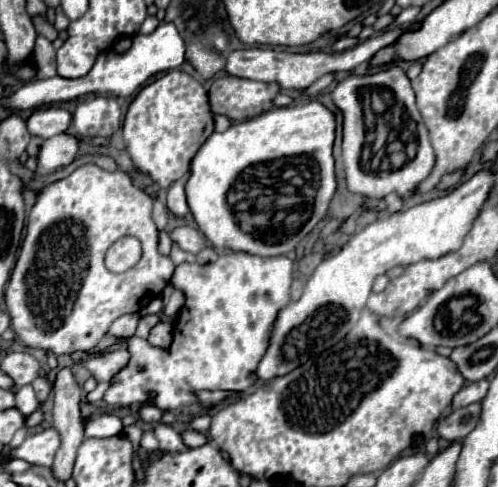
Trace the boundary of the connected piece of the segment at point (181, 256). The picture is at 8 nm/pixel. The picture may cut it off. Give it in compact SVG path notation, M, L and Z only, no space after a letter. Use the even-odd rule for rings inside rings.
M173 244L173 246L171 246L171 254L169 254L169 258L171 258L175 264L195 262L195 256L193 256L193 254L189 254L189 252L185 252L185 250L181 250L181 248L177 248L177 244Z

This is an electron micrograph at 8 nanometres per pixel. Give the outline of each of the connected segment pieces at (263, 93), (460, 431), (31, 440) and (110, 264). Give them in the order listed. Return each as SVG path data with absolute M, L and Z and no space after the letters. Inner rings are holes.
M219 76L209 88L213 114L223 114L235 122L259 116L273 108L273 98L279 94L279 84L265 84L237 76Z
M475 402L471 406L459 408L455 412L451 412L447 418L443 418L437 426L437 432L441 438L455 442L455 440L463 440L475 426L481 414L481 404Z
M47 428L43 432L31 434L25 438L25 442L19 448L11 448L9 454L23 458L37 466L49 466L53 464L53 456L61 444L61 438L57 436L55 428Z
M125 236L121 240L117 240L105 256L105 264L111 272L121 272L123 268L131 268L137 264L137 260L141 258L141 242L133 236Z

